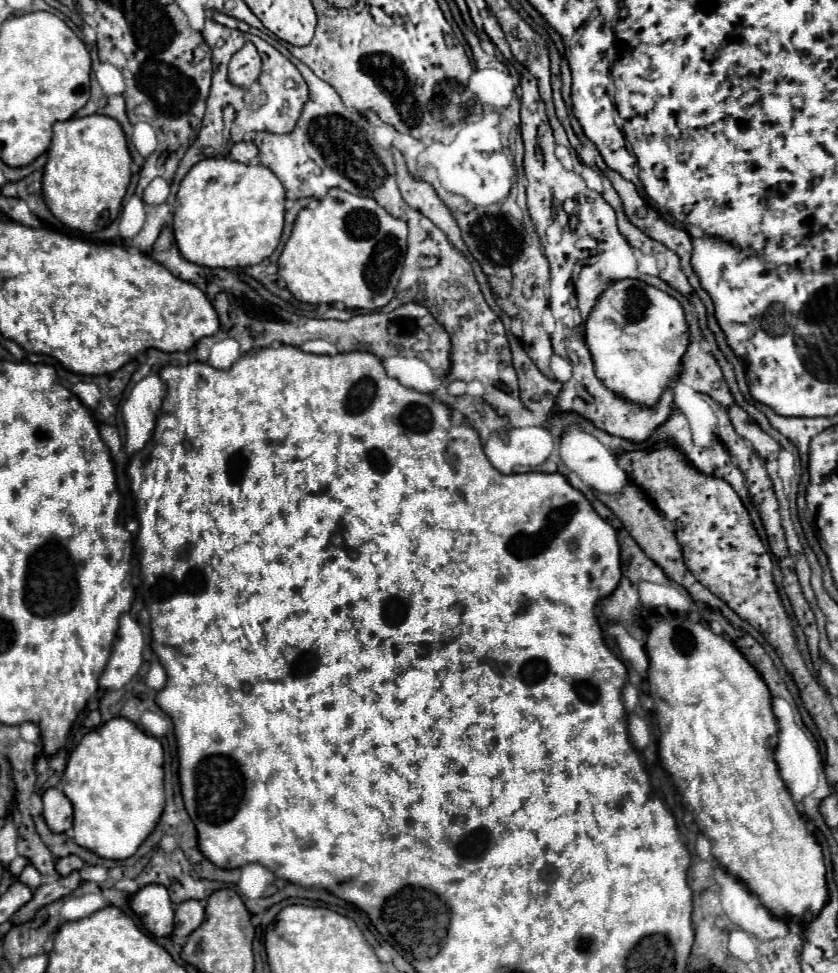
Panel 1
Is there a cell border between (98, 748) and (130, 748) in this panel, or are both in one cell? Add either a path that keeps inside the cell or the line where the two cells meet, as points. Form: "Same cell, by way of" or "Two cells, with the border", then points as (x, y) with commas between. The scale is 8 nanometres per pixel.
Same cell, by way of (111, 765), (132, 752)

